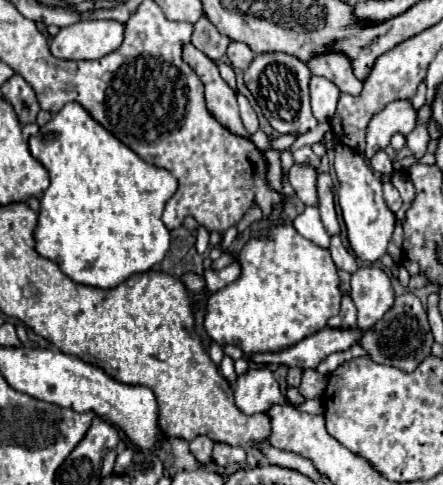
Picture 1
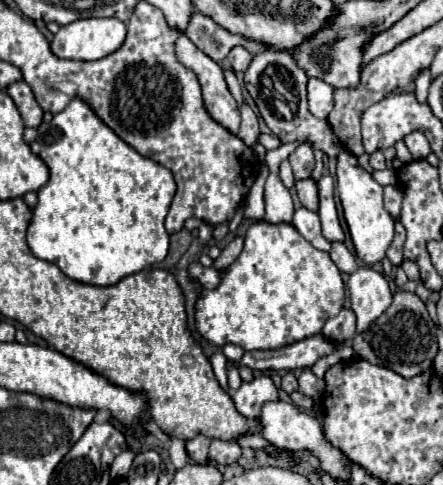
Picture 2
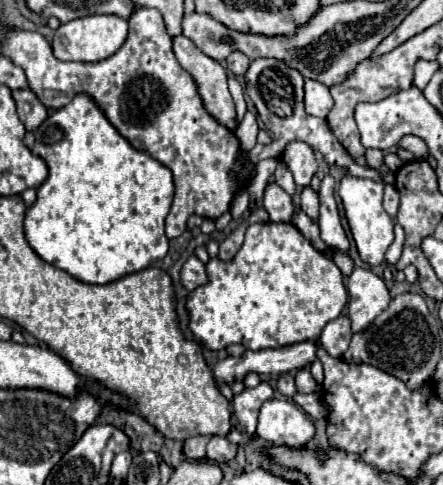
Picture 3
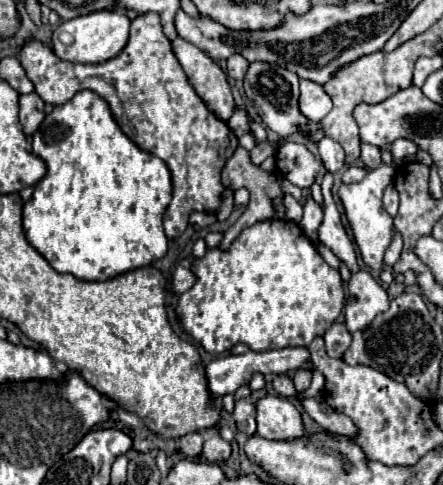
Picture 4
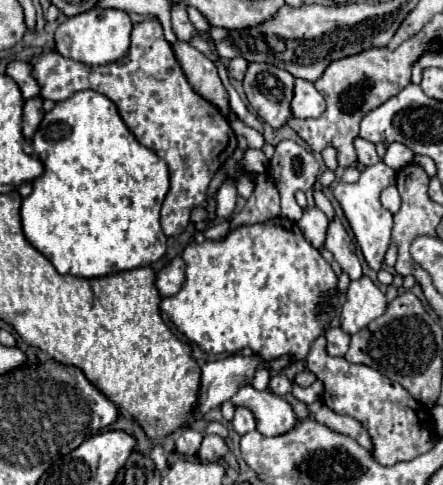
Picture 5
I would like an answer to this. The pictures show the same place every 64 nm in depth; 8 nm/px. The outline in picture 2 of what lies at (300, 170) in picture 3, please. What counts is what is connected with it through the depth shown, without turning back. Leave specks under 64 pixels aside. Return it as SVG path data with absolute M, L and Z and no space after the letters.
M302 142L290 156L288 156L288 162L294 170L294 178L296 180L306 180L310 178L312 174L312 168L314 168L314 152L310 148L310 144Z

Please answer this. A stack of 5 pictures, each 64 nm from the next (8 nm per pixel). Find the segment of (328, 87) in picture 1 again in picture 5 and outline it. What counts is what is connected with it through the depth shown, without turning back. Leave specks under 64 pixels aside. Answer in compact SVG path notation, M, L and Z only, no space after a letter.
M296 78L292 96L292 118L316 118L324 112L324 96L312 82Z

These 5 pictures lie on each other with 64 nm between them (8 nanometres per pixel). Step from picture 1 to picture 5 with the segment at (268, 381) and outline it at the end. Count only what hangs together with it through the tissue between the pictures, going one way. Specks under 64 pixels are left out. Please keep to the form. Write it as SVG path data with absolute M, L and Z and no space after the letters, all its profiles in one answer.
M236 408L236 412L234 412L234 420L232 420L232 426L234 426L234 430L236 430L240 436L246 434L246 432L256 430L256 422L254 422L252 412L250 412L248 408Z

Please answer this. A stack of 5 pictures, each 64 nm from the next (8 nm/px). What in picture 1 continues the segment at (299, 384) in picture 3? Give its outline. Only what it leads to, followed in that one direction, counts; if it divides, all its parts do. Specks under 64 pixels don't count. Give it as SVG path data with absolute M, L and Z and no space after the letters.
M304 370L299 388L304 398L320 398L326 388L326 376L318 374L316 370Z

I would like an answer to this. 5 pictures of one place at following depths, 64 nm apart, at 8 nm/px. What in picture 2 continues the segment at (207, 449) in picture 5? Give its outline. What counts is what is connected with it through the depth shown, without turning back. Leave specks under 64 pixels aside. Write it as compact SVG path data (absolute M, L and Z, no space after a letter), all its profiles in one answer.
M212 440L210 444L210 462L218 464L218 466L226 466L226 464L234 464L238 458L240 458L240 446L236 440L230 440L230 442L224 442L224 440Z

